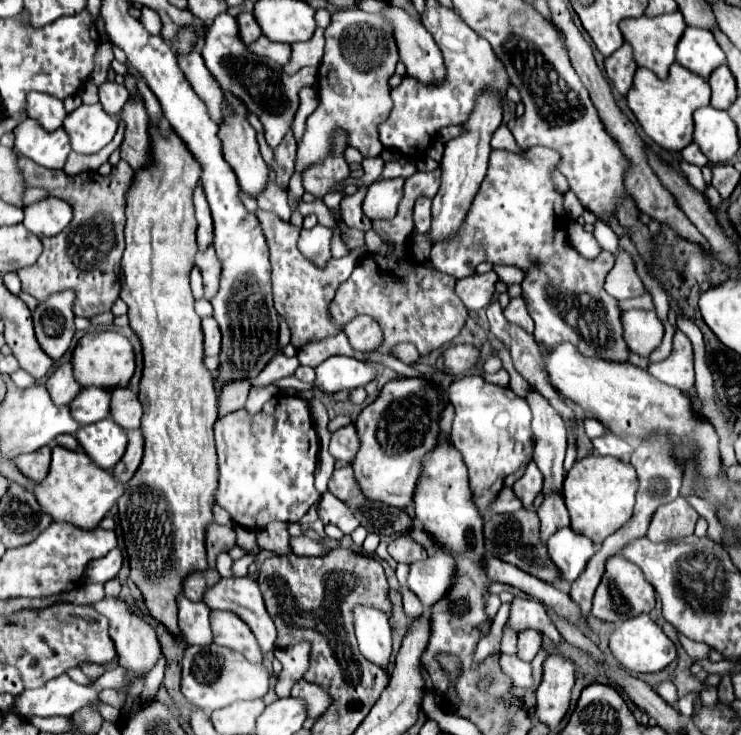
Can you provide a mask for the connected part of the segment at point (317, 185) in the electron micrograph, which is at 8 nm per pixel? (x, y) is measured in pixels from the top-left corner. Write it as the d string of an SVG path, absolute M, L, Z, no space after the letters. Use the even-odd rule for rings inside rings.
M337 130L335 132L335 146L331 150L331 156L323 164L311 166L303 174L303 186L307 192L311 192L315 198L323 198L329 192L335 192L337 184L349 178L351 170L347 162L343 160L343 150L345 150L345 132Z

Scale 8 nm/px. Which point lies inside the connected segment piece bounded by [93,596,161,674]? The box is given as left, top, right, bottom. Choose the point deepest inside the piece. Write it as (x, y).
(136, 642)

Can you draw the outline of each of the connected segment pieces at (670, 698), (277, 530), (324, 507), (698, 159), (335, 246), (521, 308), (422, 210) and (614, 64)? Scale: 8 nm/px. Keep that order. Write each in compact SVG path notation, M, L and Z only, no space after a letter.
M661 682L659 688L657 688L657 694L659 694L667 704L671 704L673 708L677 708L677 688L673 686L673 682Z
M271 522L263 530L259 530L257 542L259 542L260 549L271 550L275 554L291 552L291 548L289 548L289 532L287 532L285 522Z
M325 492L321 496L321 500L317 504L317 516L323 524L335 524L345 534L351 534L359 526L359 520L353 516L353 512L347 508L347 504L343 504L331 492Z
M689 144L687 148L683 148L683 150L681 150L681 158L683 158L685 162L689 162L689 164L699 166L699 168L703 168L705 164L709 164L709 160L705 158L705 154L699 150L697 144Z
M333 228L333 242L331 242L331 250L333 250L333 258L341 258L341 256L345 256L349 250L345 248L345 244L343 244L343 240L341 240L341 236L339 236L339 230L337 228Z
M511 298L509 306L505 308L505 318L511 322L511 324L517 324L519 328L523 328L525 332L533 334L533 320L525 308L525 302L521 298Z
M429 198L417 200L413 220L415 220L415 230L419 234L423 234L423 232L427 232L427 228L431 228L431 224L429 224L429 220L431 220L431 200Z
M623 44L617 52L605 58L605 72L609 82L625 96L627 90L633 84L633 74L637 70L637 64L633 60L633 52L629 44Z

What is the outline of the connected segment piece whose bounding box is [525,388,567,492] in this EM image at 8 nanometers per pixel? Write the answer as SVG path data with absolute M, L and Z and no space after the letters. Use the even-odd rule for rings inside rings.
M533 388L527 392L525 400L529 402L531 412L533 412L533 422L531 422L531 430L535 436L533 460L537 462L539 470L545 476L543 492L561 488L563 478L565 478L563 458L565 458L565 448L567 448L563 418Z

